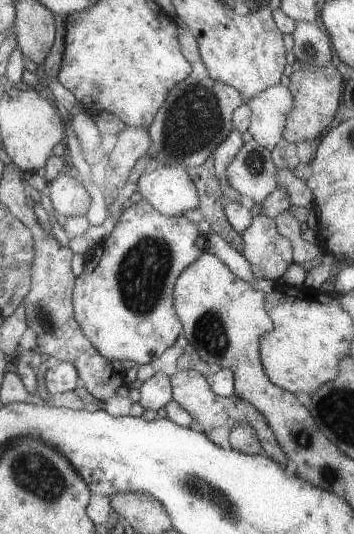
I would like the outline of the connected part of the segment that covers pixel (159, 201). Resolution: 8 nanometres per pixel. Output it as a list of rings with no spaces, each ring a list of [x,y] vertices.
[[[159,165],[143,173],[135,187],[155,210],[170,217],[199,206],[198,190],[183,166]]]

